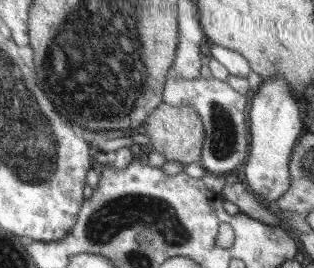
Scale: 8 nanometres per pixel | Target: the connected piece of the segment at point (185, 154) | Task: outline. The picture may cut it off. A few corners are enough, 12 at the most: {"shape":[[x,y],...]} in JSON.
{"shape":[[163,102],[145,135],[166,161],[201,161],[205,130],[193,107]]}

